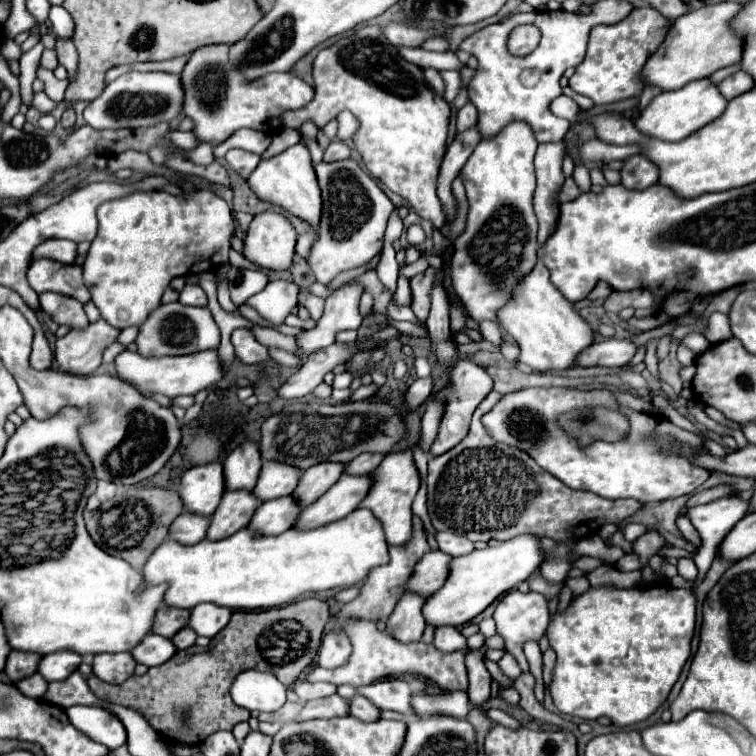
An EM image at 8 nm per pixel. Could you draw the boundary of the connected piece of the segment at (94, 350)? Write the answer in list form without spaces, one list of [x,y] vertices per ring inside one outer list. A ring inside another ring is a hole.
[[[98,320],[90,324],[86,330],[70,330],[64,338],[56,340],[54,360],[64,372],[92,372],[92,362],[102,358],[106,346],[118,340],[118,334],[120,330],[110,326],[106,320]]]

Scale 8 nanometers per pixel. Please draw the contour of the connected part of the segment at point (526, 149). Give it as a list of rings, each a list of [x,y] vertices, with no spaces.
[[[510,122],[498,136],[480,140],[460,170],[468,196],[468,220],[464,234],[454,240],[452,286],[464,312],[476,322],[496,320],[496,310],[506,304],[514,284],[538,260],[538,222],[532,210],[536,146],[526,122]]]

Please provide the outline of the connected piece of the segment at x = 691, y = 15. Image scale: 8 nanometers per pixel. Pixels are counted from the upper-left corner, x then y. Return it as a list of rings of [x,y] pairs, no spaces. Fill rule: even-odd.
[[[720,2],[706,8],[692,10],[672,22],[666,40],[660,48],[648,58],[648,64],[642,70],[642,80],[648,86],[660,90],[678,90],[692,80],[708,78],[712,72],[740,62],[742,58],[742,40],[728,28],[730,18],[740,10],[740,4]]]

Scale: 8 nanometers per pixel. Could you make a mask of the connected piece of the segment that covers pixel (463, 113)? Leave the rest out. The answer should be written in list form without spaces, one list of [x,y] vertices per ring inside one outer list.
[[[472,102],[464,104],[464,106],[460,108],[460,112],[458,112],[458,122],[456,122],[458,132],[462,132],[462,130],[466,130],[466,128],[474,126],[476,122],[478,122],[478,112],[476,112],[474,104],[472,104]]]

